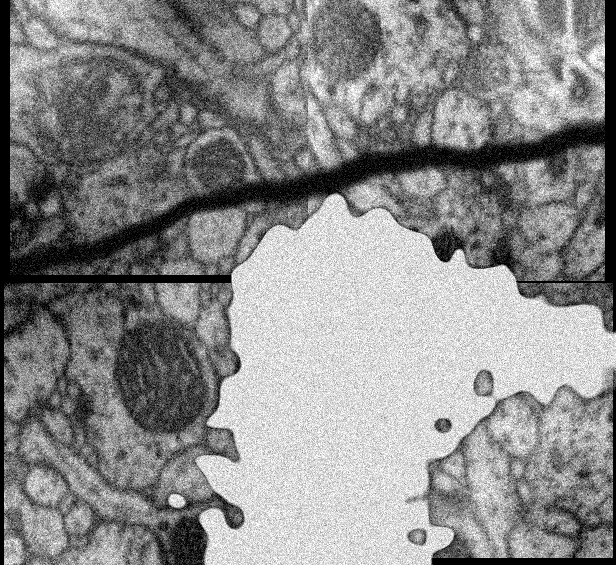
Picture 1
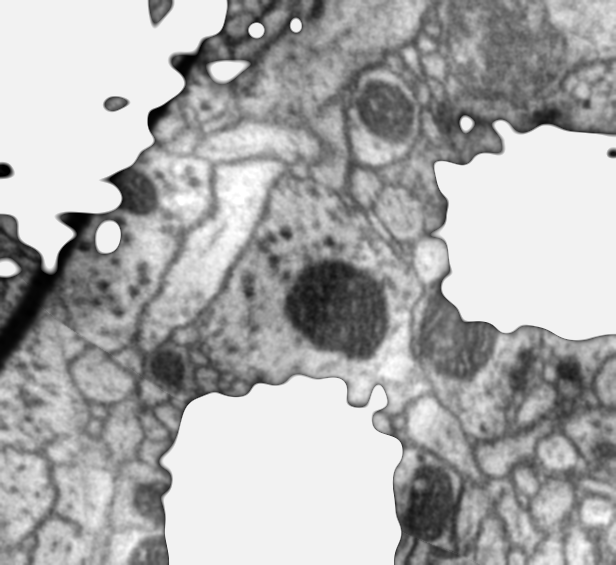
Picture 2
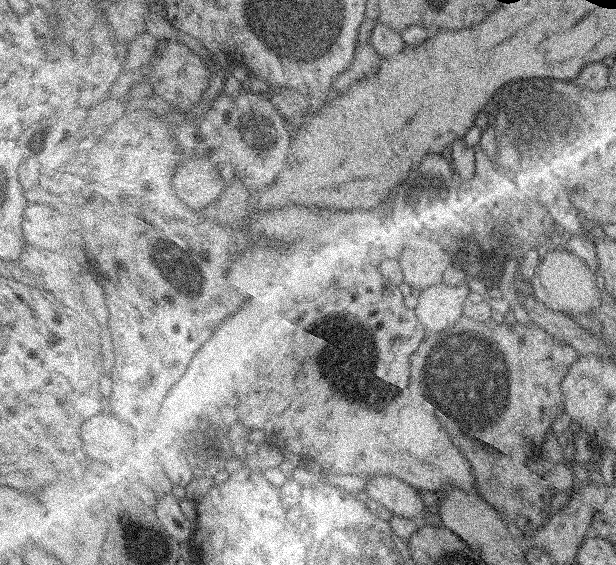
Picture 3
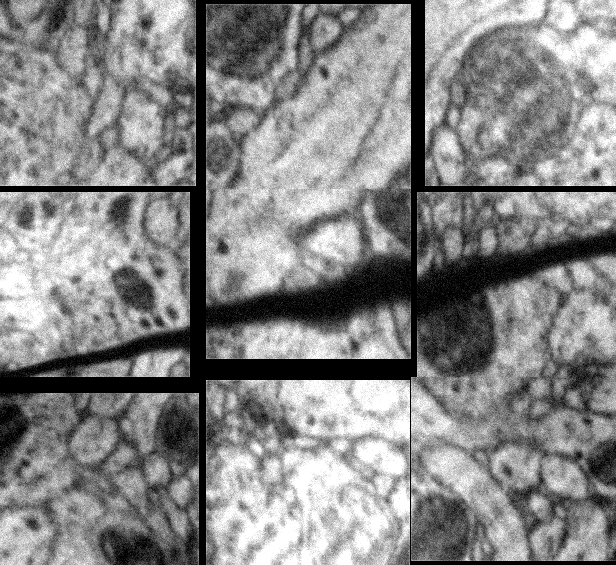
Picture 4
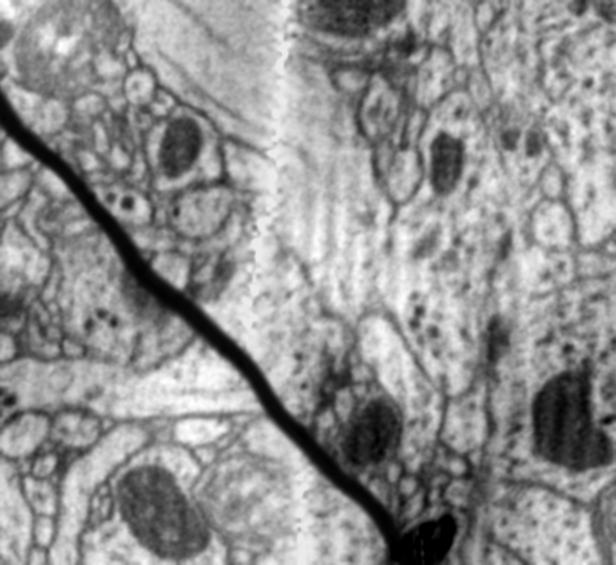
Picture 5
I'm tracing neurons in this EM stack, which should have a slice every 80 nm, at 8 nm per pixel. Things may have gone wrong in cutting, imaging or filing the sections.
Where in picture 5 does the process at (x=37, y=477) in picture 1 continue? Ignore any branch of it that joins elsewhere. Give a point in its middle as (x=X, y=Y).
(x=18, y=440)

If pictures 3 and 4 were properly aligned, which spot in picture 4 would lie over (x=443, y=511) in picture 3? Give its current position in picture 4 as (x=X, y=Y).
(x=415, y=451)

